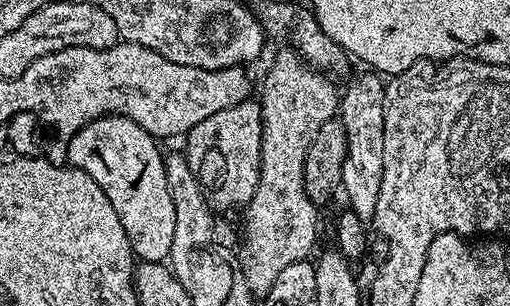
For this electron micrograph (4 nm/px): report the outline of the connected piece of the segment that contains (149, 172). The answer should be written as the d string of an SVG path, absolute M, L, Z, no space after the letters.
M106 114L72 135L64 150L65 161L77 170L88 172L104 188L108 200L112 200L135 259L165 263L170 256L172 236L176 236L176 207L168 193L166 160L158 146L140 124L119 114Z

